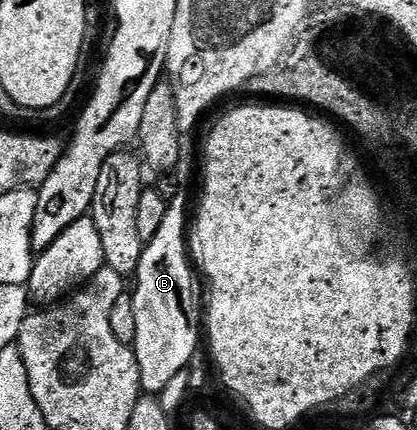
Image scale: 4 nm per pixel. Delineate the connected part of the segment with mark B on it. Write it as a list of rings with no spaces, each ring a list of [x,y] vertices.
[[[178,195],[169,201],[167,215],[163,215],[163,223],[159,231],[150,241],[144,242],[144,249],[135,272],[137,286],[132,286],[131,296],[135,307],[135,339],[131,346],[137,366],[142,390],[149,395],[159,395],[175,379],[175,375],[185,373],[190,368],[192,358],[197,353],[197,329],[193,326],[193,317],[189,308],[193,305],[193,277],[195,269],[191,264],[187,248],[187,217],[185,221],[184,196]]]

